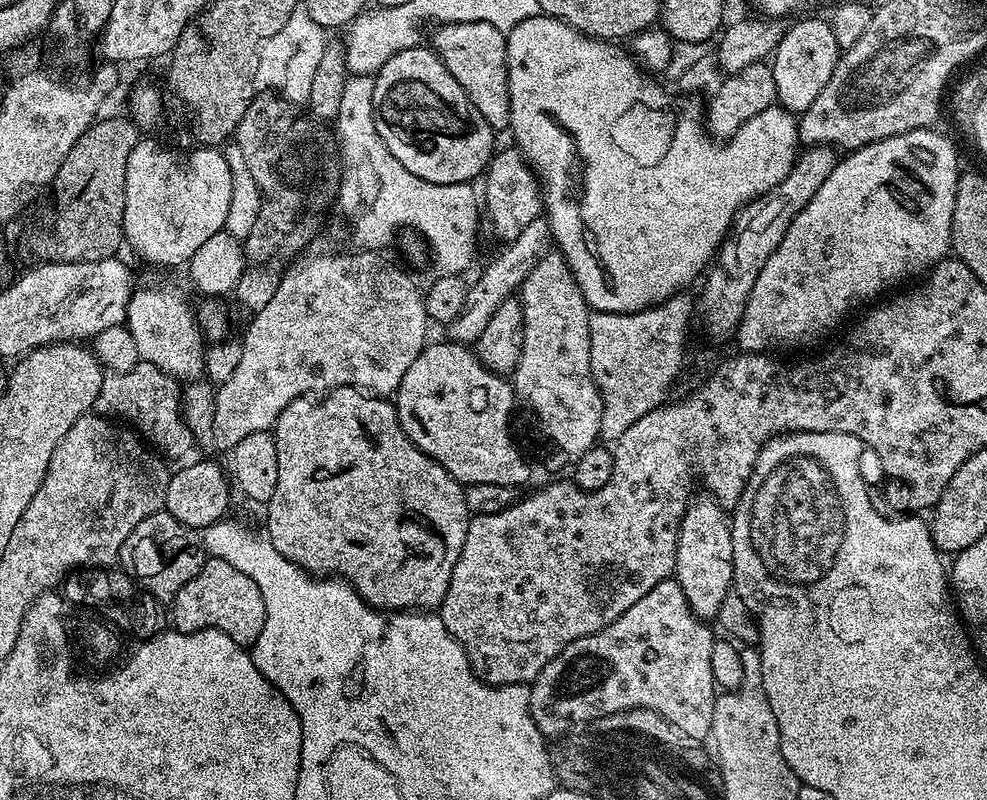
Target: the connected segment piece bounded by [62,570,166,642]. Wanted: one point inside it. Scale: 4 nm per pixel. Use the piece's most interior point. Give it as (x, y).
(115, 596)

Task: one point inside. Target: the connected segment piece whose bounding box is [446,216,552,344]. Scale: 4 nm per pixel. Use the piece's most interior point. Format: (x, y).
(503, 276)

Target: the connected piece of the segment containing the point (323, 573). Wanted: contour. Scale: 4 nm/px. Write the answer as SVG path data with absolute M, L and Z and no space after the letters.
M333 388L313 402L305 398L290 402L286 410L276 419L272 437L278 450L278 482L274 486L274 498L266 505L268 511L268 541L290 562L317 578L339 578L349 584L372 608L381 612L402 612L405 610L436 610L446 598L450 586L450 574L454 574L454 562L462 554L462 542L466 542L466 530L470 513L464 497L465 485L458 483L434 458L430 458L402 430L398 422L395 403L391 399L365 394L359 388Z

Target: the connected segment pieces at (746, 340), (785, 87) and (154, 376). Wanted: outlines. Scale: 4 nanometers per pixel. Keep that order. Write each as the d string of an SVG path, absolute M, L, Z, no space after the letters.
M931 126L910 130L908 133L902 133L901 136L882 138L881 141L875 141L864 148L849 151L844 156L845 160L844 157L837 159L830 178L826 178L826 182L822 182L818 194L814 194L814 198L810 198L810 202L806 202L806 206L798 214L798 218L794 218L794 222L790 222L790 230L786 230L778 250L774 250L774 254L770 254L766 266L762 266L762 274L758 274L758 282L754 282L754 290L750 290L746 310L740 319L739 328L734 333L734 340L741 344L739 347L743 351L768 354L776 350L772 348L800 348L803 344L812 344L819 336L826 335L851 308L875 301L881 295L879 292L883 288L892 288L895 284L902 283L907 276L918 275L917 277L919 277L925 270L931 269L933 264L937 264L939 260L945 259L949 255L952 246L954 198L960 181L962 165L960 165L959 158L956 157L956 148L952 145L951 138L935 132L936 130Z
M827 19L800 20L789 32L787 29L777 42L770 60L779 107L787 108L793 114L805 112L830 81L841 53L838 42L834 42L834 30Z
M141 362L134 370L108 372L96 399L95 411L131 426L165 461L184 462L191 457L188 455L192 452L192 432L184 425L181 381L158 370L158 366Z

